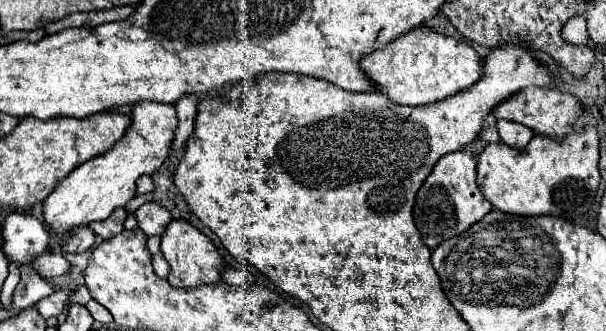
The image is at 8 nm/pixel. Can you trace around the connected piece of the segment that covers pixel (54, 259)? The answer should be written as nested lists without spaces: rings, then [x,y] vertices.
[[[44,251],[38,257],[32,259],[30,267],[42,277],[42,279],[52,279],[58,275],[66,275],[70,273],[70,263],[64,259],[64,255],[60,251]]]

